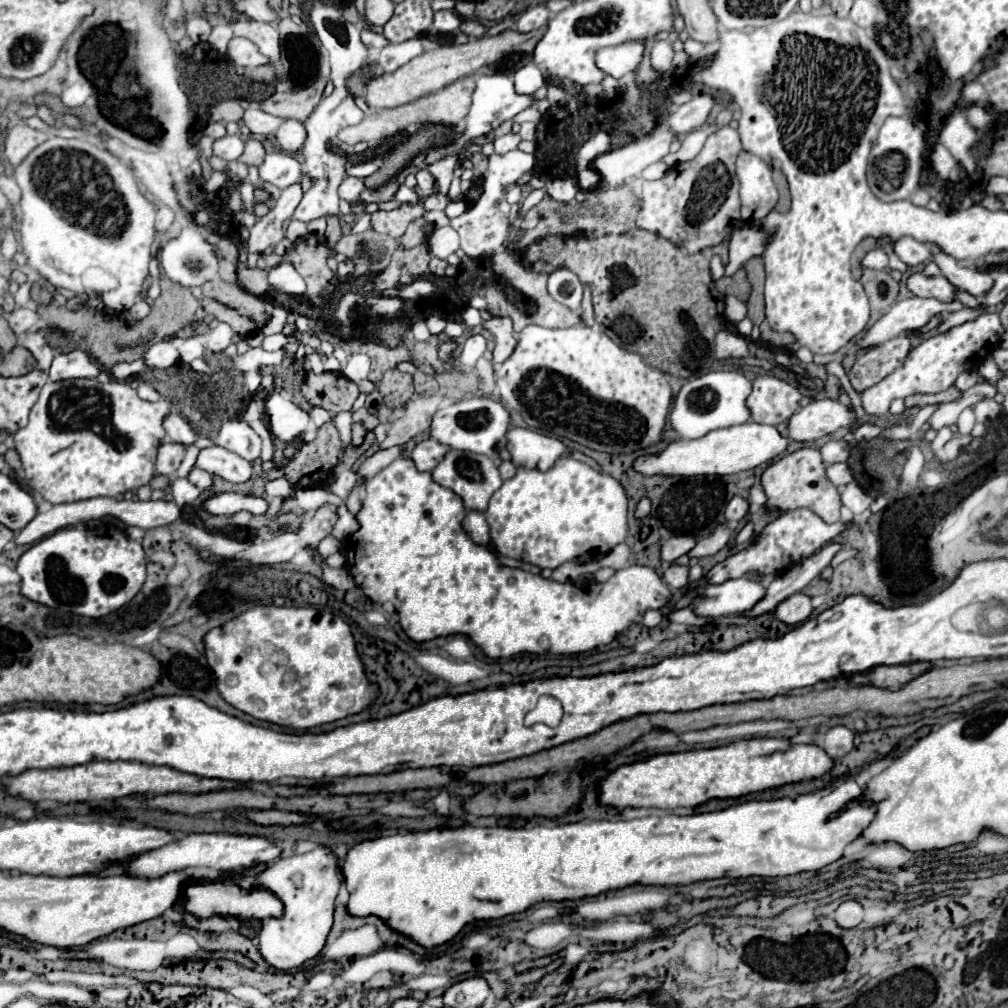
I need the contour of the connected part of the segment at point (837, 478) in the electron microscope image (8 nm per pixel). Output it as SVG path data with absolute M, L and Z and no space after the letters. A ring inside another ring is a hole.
M828 465L826 475L834 485L846 485L846 483L850 483L854 479L846 465Z

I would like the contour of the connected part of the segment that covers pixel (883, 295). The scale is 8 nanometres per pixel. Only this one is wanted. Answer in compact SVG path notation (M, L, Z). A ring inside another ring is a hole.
M864 269L862 277L860 277L860 283L862 283L862 287L864 287L866 295L868 295L868 301L870 301L870 309L872 309L870 323L874 323L896 301L896 297L898 297L898 281L894 281L888 271Z

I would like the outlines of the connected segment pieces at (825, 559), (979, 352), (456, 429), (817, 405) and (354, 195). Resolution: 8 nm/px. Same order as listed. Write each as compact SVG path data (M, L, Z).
M828 543L826 547L822 547L818 553L814 553L808 559L802 559L800 563L792 565L788 571L780 573L766 589L764 599L760 599L760 603L756 603L756 607L752 607L750 611L746 611L744 615L750 619L762 617L770 611L776 609L778 603L782 603L784 599L788 599L794 593L800 593L814 577L820 575L820 571L824 567L830 565L832 557L842 549L842 543Z
M982 313L978 319L964 323L960 327L950 329L946 335L932 335L922 345L912 349L900 369L884 377L874 387L866 389L862 393L862 407L866 413L872 415L888 415L888 407L894 399L904 399L914 393L940 393L954 385L956 377L964 371L974 369L980 365L992 351L994 345L1000 345L1000 337L1004 333L1004 327L1000 323L998 313Z
M472 397L438 409L430 425L430 437L448 445L450 449L498 457L498 447L506 447L504 435L510 431L510 427L510 413L500 401L490 397Z
M816 399L792 415L786 431L792 441L814 441L834 435L840 427L852 429L856 423L858 415L852 407L836 399Z
M346 177L338 189L338 195L340 199L346 199L346 201L358 201L360 199L360 193L366 189L364 181L358 179L358 177Z

